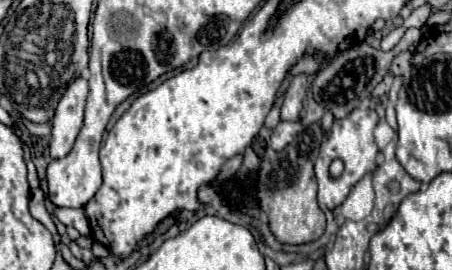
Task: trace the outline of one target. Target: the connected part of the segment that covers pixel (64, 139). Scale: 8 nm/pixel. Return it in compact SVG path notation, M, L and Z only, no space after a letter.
M82 77L70 83L66 93L62 95L52 117L52 141L50 141L52 159L66 157L68 151L72 149L74 139L82 127L86 97L88 97L88 81Z

